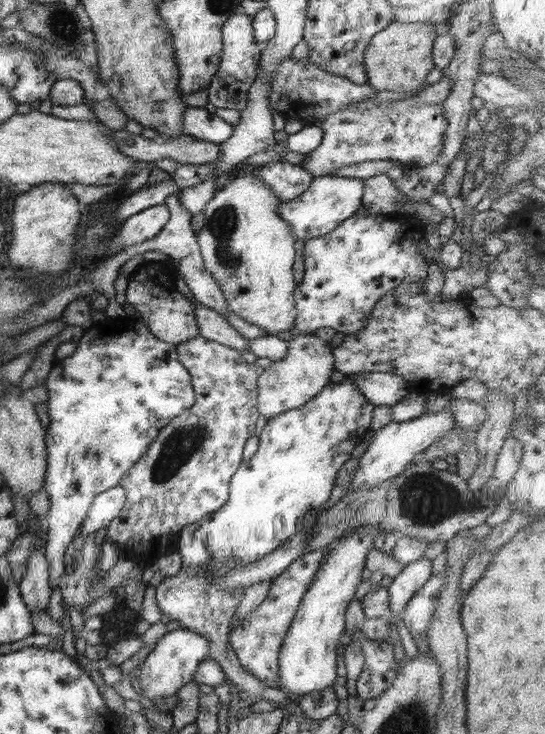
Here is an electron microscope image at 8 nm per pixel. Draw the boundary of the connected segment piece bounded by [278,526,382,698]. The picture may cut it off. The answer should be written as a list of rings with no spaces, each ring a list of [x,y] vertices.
[[[368,526],[344,537],[336,548],[331,548],[322,559],[312,584],[306,589],[298,612],[286,632],[278,658],[278,676],[281,688],[286,694],[298,694],[299,698],[333,685],[337,672],[338,654],[336,646],[343,636],[345,613],[348,604],[354,600],[358,585],[362,582],[362,569],[366,554],[382,533],[377,526]]]

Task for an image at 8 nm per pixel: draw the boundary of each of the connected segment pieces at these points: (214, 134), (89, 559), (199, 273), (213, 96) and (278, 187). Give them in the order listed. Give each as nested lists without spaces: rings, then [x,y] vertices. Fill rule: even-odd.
[[[188,106],[185,110],[184,116],[182,116],[182,128],[184,133],[202,141],[214,142],[218,145],[229,140],[234,126],[226,120],[219,118],[216,113],[209,112],[205,107],[191,107]]]
[[[94,535],[74,537],[66,547],[64,555],[64,572],[59,576],[59,588],[62,593],[63,607],[74,607],[82,613],[93,602],[110,592],[111,588],[104,587],[106,575],[99,568],[99,563],[105,556],[105,549],[96,544]]]
[[[180,192],[172,193],[164,201],[164,205],[168,205],[170,211],[169,221],[164,225],[164,228],[154,238],[124,247],[121,251],[118,251],[118,254],[114,254],[116,260],[118,260],[118,264],[123,267],[128,260],[134,258],[136,255],[144,254],[143,252],[148,252],[148,250],[163,252],[162,254],[167,256],[168,261],[173,266],[174,273],[185,280],[188,288],[190,288],[190,292],[194,294],[195,300],[206,308],[215,310],[218,314],[224,316],[224,314],[230,311],[230,307],[227,305],[227,300],[222,289],[218,286],[212,274],[204,268],[204,260],[199,249],[196,232],[191,225],[192,214],[180,203]]]
[[[242,11],[228,17],[222,25],[221,35],[223,40],[221,61],[214,78],[205,91],[208,95],[208,102],[214,104],[216,108],[236,108],[241,111],[246,108],[250,85],[258,75],[257,68],[263,45],[256,42],[252,17]]]
[[[288,162],[270,163],[258,166],[258,172],[253,172],[282,201],[292,201],[306,191],[315,177],[300,166]]]

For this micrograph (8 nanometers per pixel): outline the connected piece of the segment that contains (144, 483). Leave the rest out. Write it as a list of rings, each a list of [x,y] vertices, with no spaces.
[[[200,335],[177,344],[176,350],[178,360],[191,374],[194,405],[161,428],[142,458],[127,472],[121,485],[127,487],[128,497],[120,514],[106,528],[108,545],[121,548],[135,562],[139,558],[150,558],[152,542],[164,542],[164,538],[178,534],[186,525],[194,524],[222,508],[229,497],[232,475],[242,464],[244,444],[254,434],[256,422],[261,416],[257,406],[257,380],[264,368],[246,363],[237,350]]]

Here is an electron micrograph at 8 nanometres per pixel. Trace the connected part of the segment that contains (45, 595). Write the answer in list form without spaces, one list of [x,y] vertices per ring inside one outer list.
[[[37,548],[28,558],[24,578],[18,582],[22,600],[28,610],[49,613],[51,586],[49,585],[49,562],[43,548]]]

